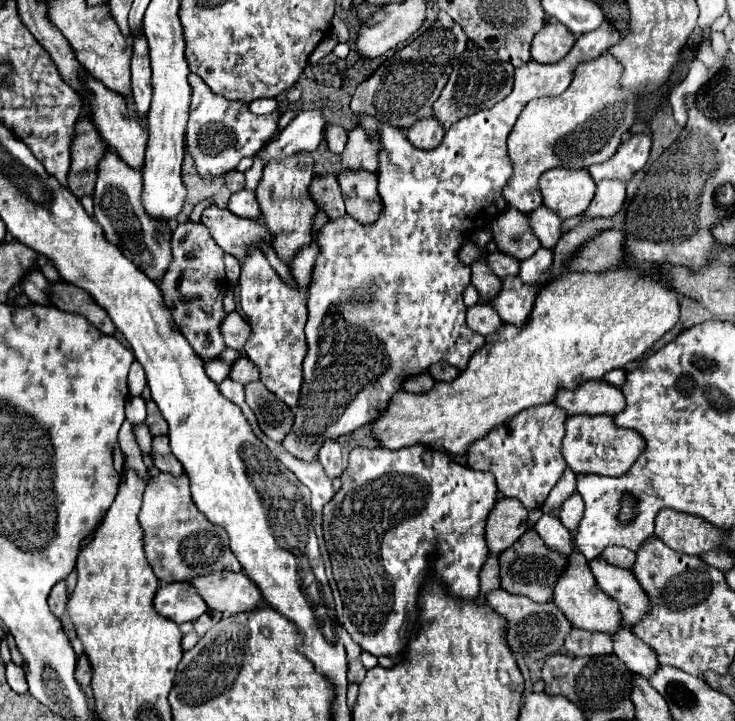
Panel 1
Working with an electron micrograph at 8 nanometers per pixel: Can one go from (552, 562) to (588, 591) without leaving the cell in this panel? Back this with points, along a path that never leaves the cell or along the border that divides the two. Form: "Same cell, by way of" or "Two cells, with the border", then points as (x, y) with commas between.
Two cells, with the border (553, 602), (556, 580), (558, 580), (558, 578), (561, 577), (561, 575), (563, 575), (564, 570), (567, 568), (569, 556)

